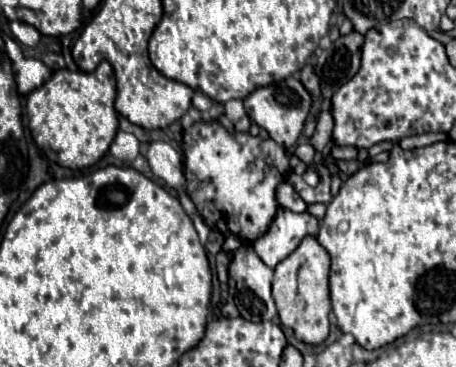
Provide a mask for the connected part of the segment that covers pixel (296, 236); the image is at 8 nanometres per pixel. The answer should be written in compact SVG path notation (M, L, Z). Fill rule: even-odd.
M279 207L273 223L269 225L269 231L257 237L251 245L259 259L273 269L279 261L297 249L303 237L315 237L317 229L319 221L311 213L295 213Z

